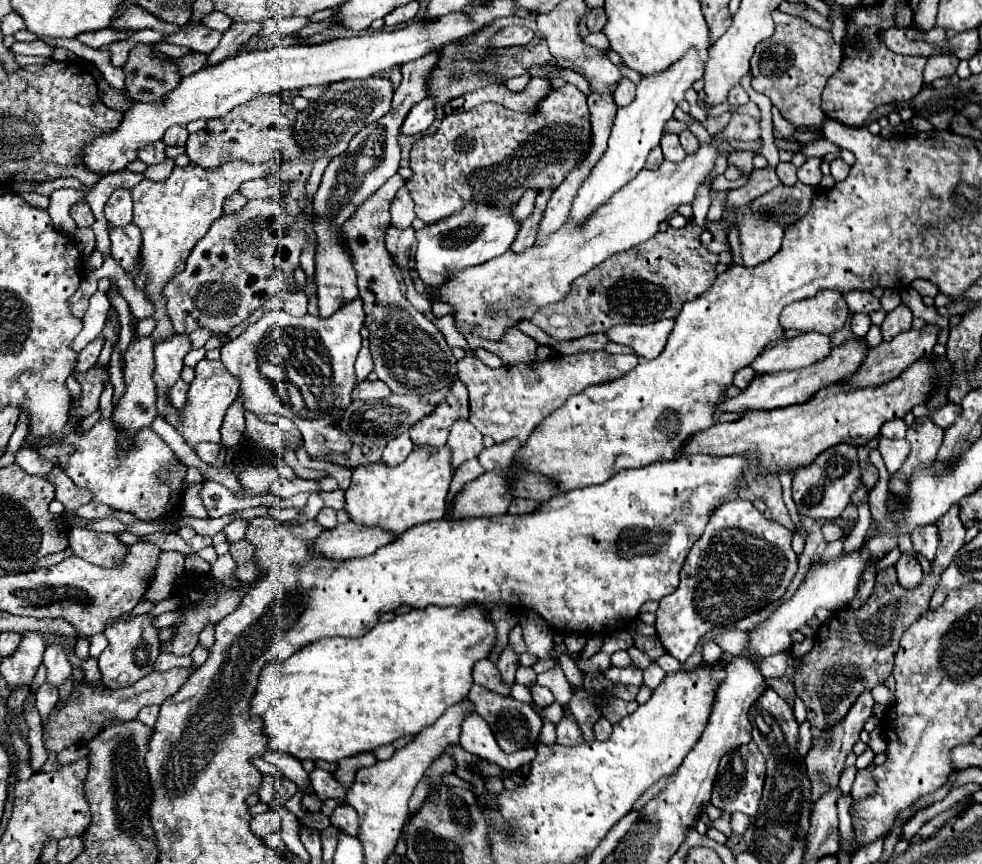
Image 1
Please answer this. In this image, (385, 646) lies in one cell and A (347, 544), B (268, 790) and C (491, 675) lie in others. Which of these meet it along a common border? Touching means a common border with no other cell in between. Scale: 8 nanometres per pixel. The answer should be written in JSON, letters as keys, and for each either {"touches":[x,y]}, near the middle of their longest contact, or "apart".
{"A":"apart","B":"apart","C":{"touches":[473,666]}}

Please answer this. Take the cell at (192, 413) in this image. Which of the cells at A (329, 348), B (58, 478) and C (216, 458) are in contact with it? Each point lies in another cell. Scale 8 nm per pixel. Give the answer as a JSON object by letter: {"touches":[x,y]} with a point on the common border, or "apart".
{"A":{"touches":[231,374]},"B":"apart","C":{"touches":[207,441]}}

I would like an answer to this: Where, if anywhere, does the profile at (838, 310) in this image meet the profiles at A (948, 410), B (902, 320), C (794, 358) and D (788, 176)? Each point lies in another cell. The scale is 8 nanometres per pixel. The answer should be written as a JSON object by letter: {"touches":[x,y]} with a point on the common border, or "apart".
{"A":"apart","B":"apart","C":{"touches":[816,332]},"D":"apart"}

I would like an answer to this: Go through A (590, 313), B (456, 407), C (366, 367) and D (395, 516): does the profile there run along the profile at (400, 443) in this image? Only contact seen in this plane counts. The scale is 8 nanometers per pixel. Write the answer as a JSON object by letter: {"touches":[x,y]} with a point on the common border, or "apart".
{"A":"apart","B":{"touches":[411,437]},"C":"apart","D":{"touches":[401,462]}}

